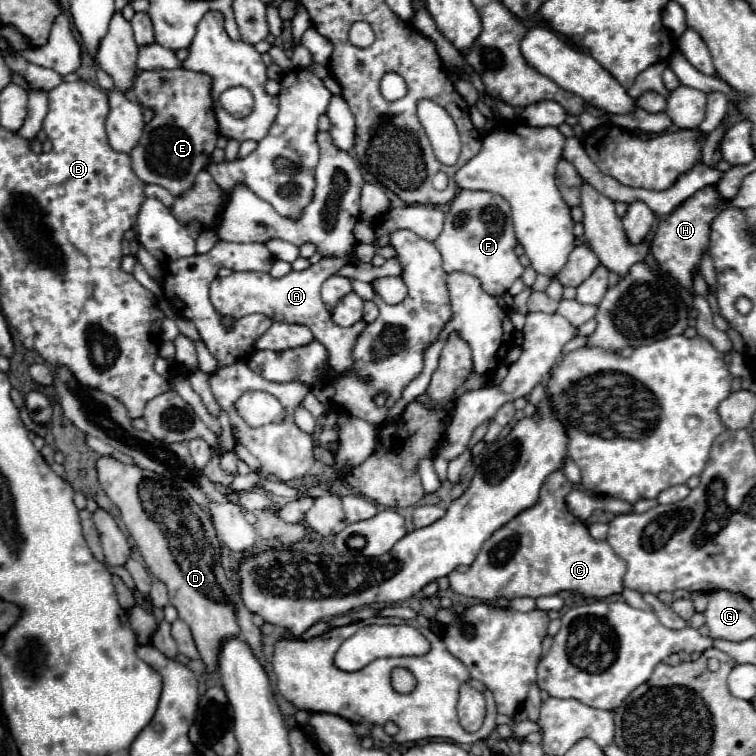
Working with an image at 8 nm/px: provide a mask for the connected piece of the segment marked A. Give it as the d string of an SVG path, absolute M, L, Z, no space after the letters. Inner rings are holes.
M323 257L319 263L311 265L305 271L291 271L285 277L273 279L269 273L231 273L229 277L217 277L211 283L211 291L209 291L209 299L213 303L213 307L221 313L221 315L229 315L229 317L245 317L251 313L261 313L267 315L273 321L283 321L283 323L301 323L307 325L315 339L319 343L323 343L323 347L327 347L327 363L333 369L333 373L343 375L343 373L351 373L353 371L353 347L355 347L355 339L361 335L363 327L367 327L365 321L355 323L353 327L337 327L331 321L331 313L325 313L325 305L321 301L321 285L327 277L335 275L337 269L341 269L343 265L347 265L349 259L337 259L337 257Z

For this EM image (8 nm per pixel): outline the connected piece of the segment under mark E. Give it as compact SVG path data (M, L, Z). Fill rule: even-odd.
M163 69L163 71L141 71L133 91L145 107L155 111L153 121L145 125L145 133L141 137L141 143L131 151L133 159L133 171L139 179L145 183L155 183L171 191L173 195L181 195L187 191L197 173L211 161L211 153L217 147L217 137L219 137L219 125L215 121L215 111L213 111L213 101L211 101L211 77L205 73L195 73L189 69Z

